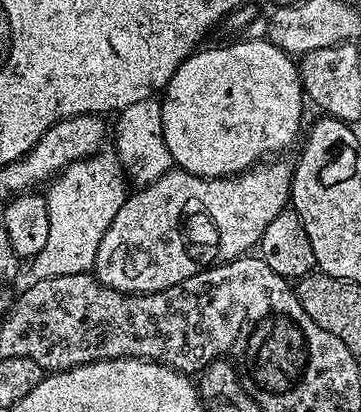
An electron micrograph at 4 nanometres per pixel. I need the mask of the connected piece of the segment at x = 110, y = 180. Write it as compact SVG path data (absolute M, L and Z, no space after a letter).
M104 149L84 160L67 165L47 186L44 196L48 207L48 236L44 249L38 256L31 258L31 276L40 278L56 278L57 275L74 275L91 272L94 268L96 253L104 232L108 231L112 220L120 207L124 205L130 194L130 183L123 171L116 153Z

